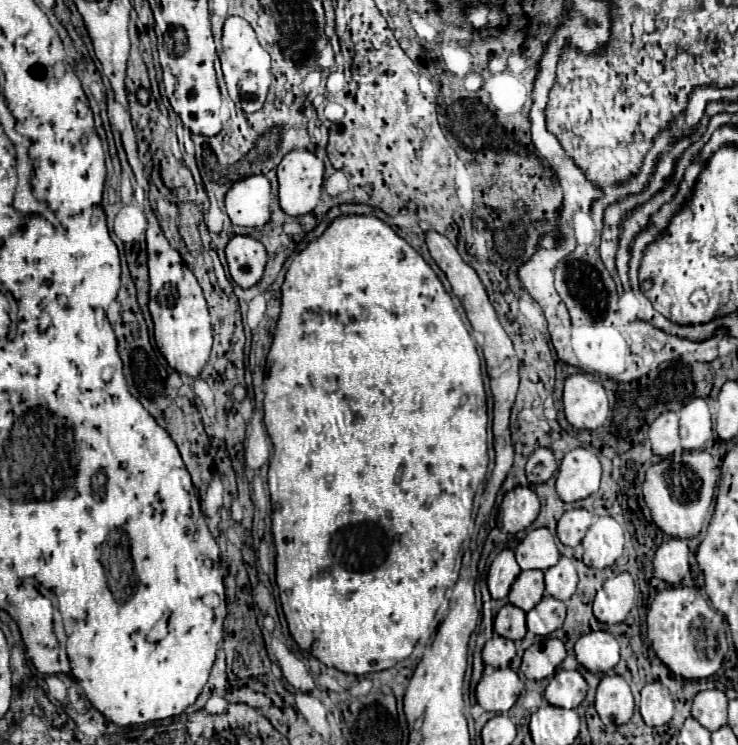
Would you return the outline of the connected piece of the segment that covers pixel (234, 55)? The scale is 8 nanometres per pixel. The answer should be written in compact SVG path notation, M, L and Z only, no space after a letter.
M230 16L224 22L220 62L222 62L224 80L226 80L226 86L228 86L228 92L230 92L230 98L234 100L234 104L238 108L242 108L244 112L260 110L264 100L266 100L270 82L272 82L270 54L256 40L256 34L254 34L252 26L244 18L240 18L240 16Z

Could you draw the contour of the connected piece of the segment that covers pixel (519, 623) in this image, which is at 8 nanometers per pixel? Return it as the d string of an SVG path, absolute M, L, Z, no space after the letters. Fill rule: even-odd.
M506 604L500 608L496 620L494 620L494 630L508 640L522 640L526 636L526 614L512 606Z

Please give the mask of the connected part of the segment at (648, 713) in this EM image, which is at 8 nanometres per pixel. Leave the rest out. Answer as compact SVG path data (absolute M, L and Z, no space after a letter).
M660 682L646 684L640 692L640 714L646 722L646 726L662 726L672 720L674 714L674 702Z

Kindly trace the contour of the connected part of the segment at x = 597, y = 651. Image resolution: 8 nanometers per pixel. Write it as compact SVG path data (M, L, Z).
M598 630L582 636L576 646L574 654L578 664L582 664L588 672L602 676L614 670L620 660L620 646L610 632Z

